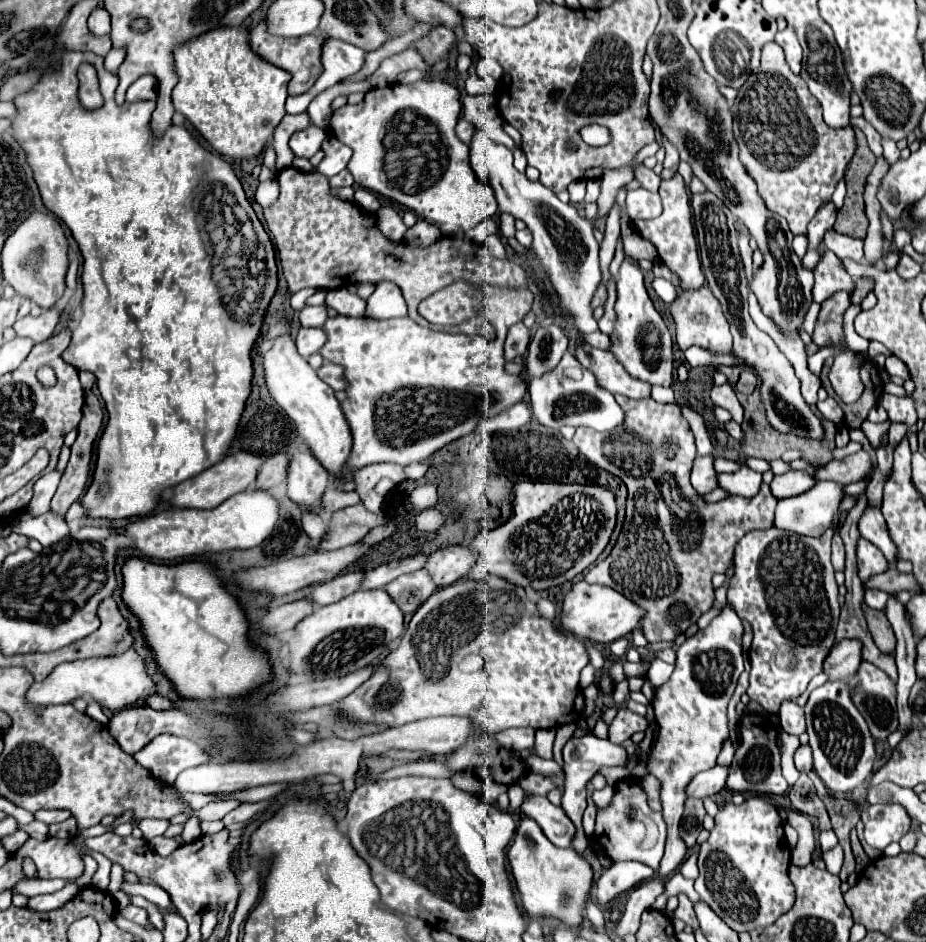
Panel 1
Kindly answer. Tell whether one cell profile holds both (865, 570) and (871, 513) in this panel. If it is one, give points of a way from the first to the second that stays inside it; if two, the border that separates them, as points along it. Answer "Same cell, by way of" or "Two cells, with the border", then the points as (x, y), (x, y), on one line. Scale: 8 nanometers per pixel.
Two cells, with the border (860, 537), (872, 542), (872, 544), (875, 544), (882, 551), (882, 554), (884, 554), (884, 556), (886, 557), (886, 560), (889, 562), (889, 565)

